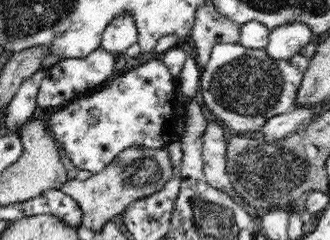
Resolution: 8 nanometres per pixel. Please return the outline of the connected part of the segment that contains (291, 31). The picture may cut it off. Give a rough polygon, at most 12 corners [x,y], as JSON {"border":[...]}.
{"border":[[289,22],[270,30],[274,60],[296,56],[311,41],[309,26]]}

